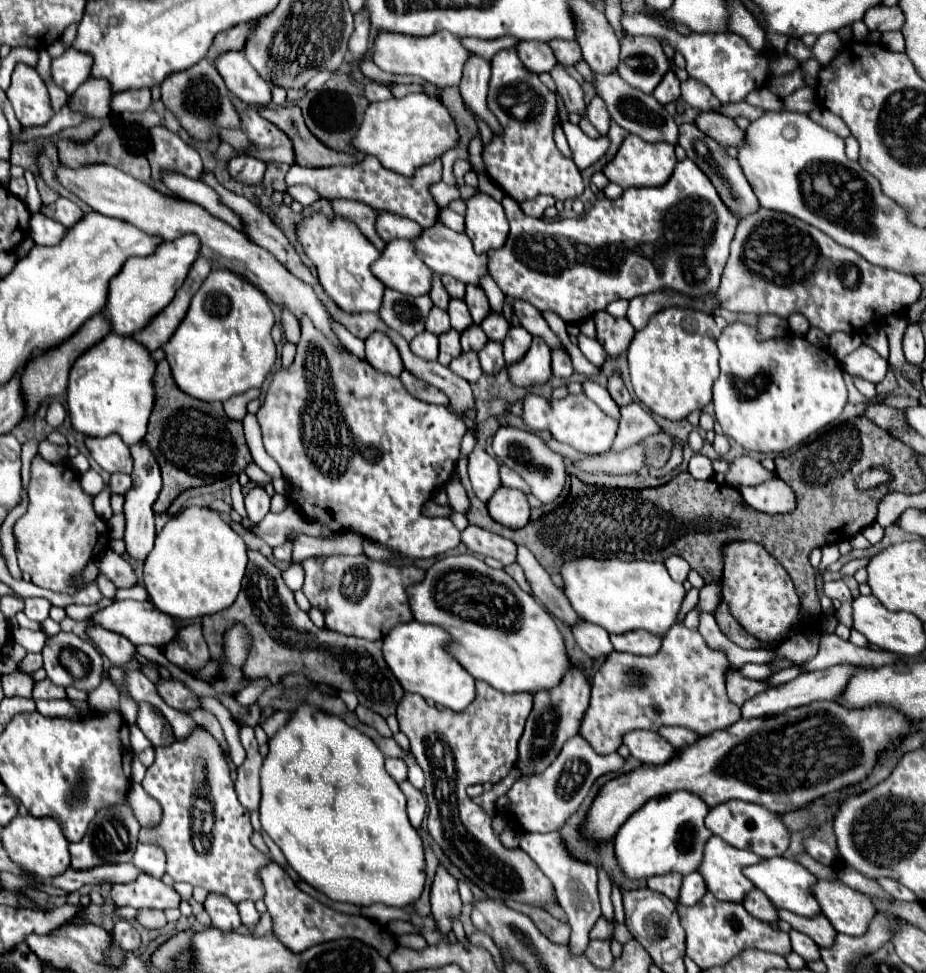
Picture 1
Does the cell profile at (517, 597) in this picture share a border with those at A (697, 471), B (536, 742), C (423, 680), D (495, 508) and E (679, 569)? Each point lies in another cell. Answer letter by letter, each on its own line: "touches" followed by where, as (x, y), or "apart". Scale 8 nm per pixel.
A: apart
B: touches (557, 685)
C: touches (450, 646)
D: apart
E: apart

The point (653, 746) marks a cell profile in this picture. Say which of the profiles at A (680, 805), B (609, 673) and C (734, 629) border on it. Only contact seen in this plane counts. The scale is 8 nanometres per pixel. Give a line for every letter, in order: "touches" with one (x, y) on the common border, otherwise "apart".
A: apart
B: touches (637, 729)
C: apart

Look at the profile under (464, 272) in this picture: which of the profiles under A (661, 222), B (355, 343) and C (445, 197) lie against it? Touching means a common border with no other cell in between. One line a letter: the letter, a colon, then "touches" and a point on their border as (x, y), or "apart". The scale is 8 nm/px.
A: touches (487, 264)
B: apart
C: apart

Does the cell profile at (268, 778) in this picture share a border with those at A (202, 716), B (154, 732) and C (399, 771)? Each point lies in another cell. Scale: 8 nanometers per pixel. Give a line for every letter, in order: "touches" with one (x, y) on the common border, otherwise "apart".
A: apart
B: apart
C: touches (389, 774)

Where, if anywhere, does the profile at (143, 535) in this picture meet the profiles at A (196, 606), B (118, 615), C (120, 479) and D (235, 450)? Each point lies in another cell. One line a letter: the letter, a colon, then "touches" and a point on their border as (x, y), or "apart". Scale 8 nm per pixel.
A: touches (152, 548)
B: apart
C: touches (129, 485)
D: touches (159, 470)

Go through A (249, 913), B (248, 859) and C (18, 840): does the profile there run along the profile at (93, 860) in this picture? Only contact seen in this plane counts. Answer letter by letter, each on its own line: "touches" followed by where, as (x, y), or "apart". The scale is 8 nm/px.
A: apart
B: touches (138, 835)
C: touches (69, 854)

